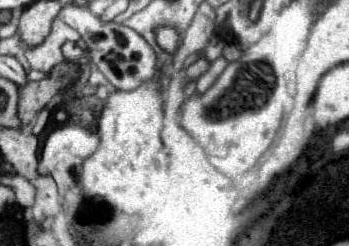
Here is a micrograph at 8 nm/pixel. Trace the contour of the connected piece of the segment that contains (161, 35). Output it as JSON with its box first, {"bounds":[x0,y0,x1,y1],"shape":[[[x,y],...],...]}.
{"bounds":[157,27,179,53],"shape":[[[161,27],[161,29],[157,29],[157,43],[159,43],[165,51],[173,53],[173,51],[177,49],[177,41],[179,41],[179,33],[177,33],[175,29],[171,29],[171,27]]]}

